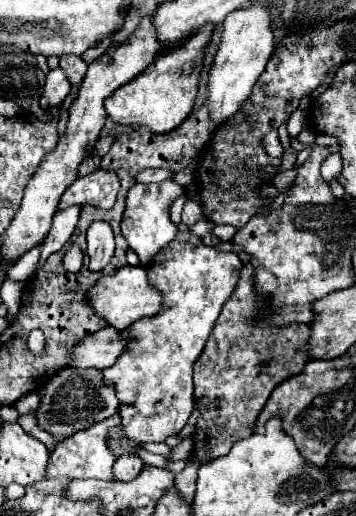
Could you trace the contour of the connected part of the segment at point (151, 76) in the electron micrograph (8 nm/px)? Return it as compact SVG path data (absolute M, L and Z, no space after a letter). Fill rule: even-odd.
M206 24L194 36L190 36L184 44L160 54L156 58L156 62L152 62L144 70L144 74L136 76L132 82L124 84L112 96L108 96L104 102L108 116L116 124L146 126L154 134L166 134L166 132L178 128L192 112L196 88L198 88L198 80L200 80L200 70L202 70L204 46L210 42L212 30L214 30L214 26Z

